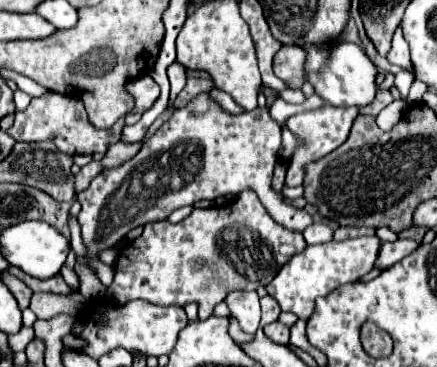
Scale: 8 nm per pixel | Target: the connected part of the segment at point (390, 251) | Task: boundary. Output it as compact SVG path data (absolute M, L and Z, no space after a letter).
M398 239L394 243L382 243L376 267L378 269L388 269L390 265L398 263L400 259L404 259L406 255L410 255L418 247L420 247L420 243L412 241L412 239Z

